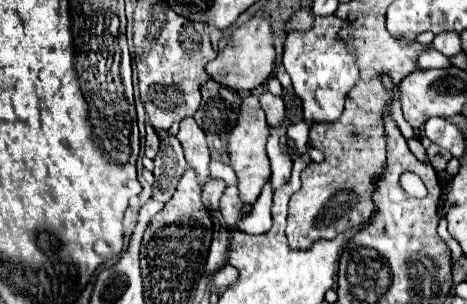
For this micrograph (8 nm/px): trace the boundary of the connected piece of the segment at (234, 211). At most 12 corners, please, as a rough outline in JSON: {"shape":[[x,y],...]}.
{"shape":[[237,186],[225,188],[219,210],[231,230],[241,220],[245,204]]}

